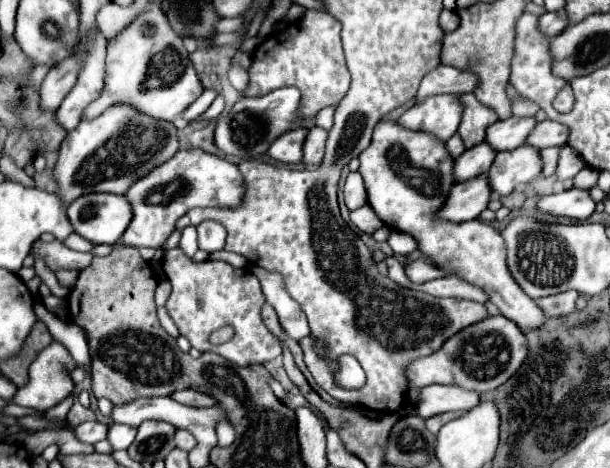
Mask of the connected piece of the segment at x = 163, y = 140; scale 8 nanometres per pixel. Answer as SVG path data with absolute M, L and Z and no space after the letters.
M128 105L106 109L92 121L80 125L66 135L60 145L58 161L52 177L58 185L56 195L68 207L84 193L122 193L136 179L144 177L156 165L168 161L178 151L176 127L134 111Z

